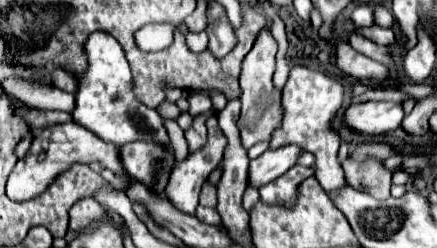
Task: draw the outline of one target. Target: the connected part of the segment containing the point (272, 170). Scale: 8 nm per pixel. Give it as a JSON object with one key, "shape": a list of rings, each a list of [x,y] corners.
{"shape":[[[286,144],[276,150],[266,150],[256,160],[250,162],[250,186],[260,188],[262,184],[268,184],[270,180],[276,180],[282,176],[290,166],[298,162],[302,148],[296,144]]]}

